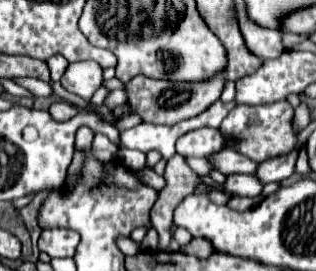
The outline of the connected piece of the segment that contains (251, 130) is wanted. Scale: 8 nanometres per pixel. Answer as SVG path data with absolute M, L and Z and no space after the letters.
M273 102L269 106L237 106L221 122L221 134L227 138L229 148L261 164L275 156L285 156L297 146L297 136L291 128L293 108L289 102Z

